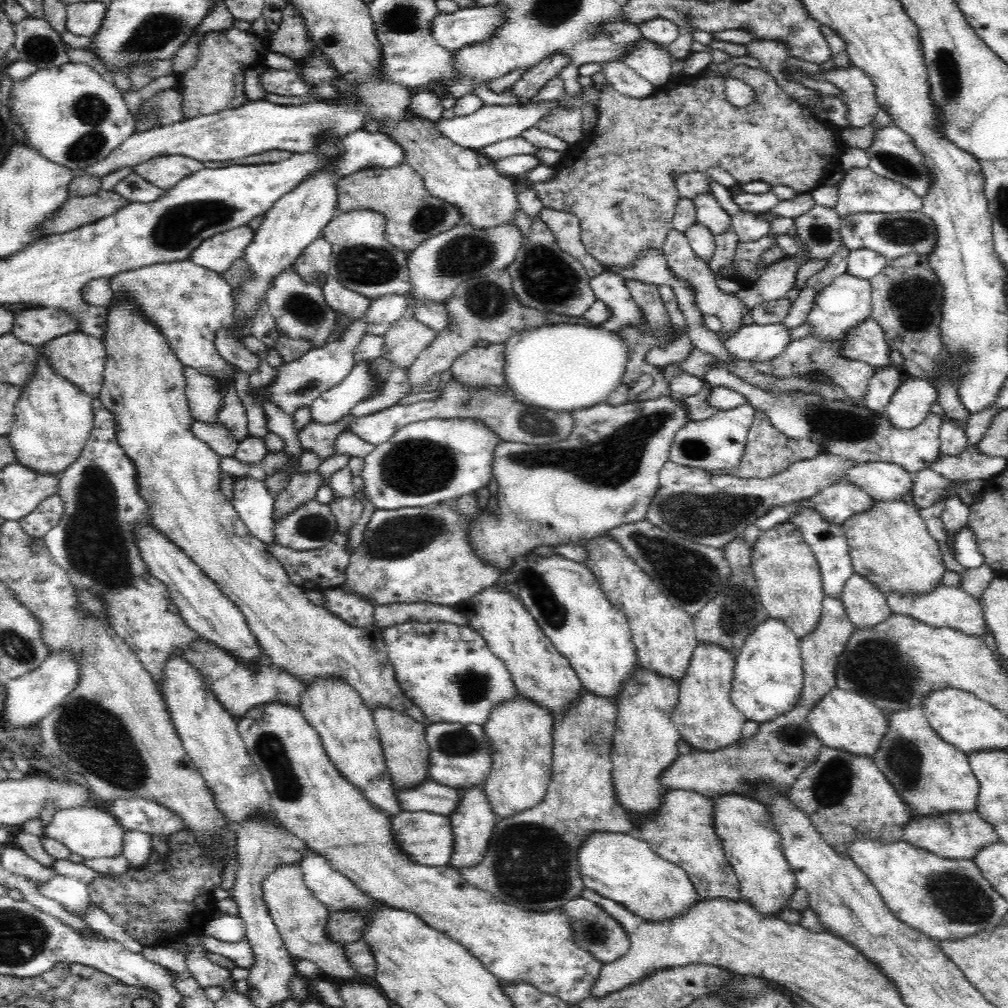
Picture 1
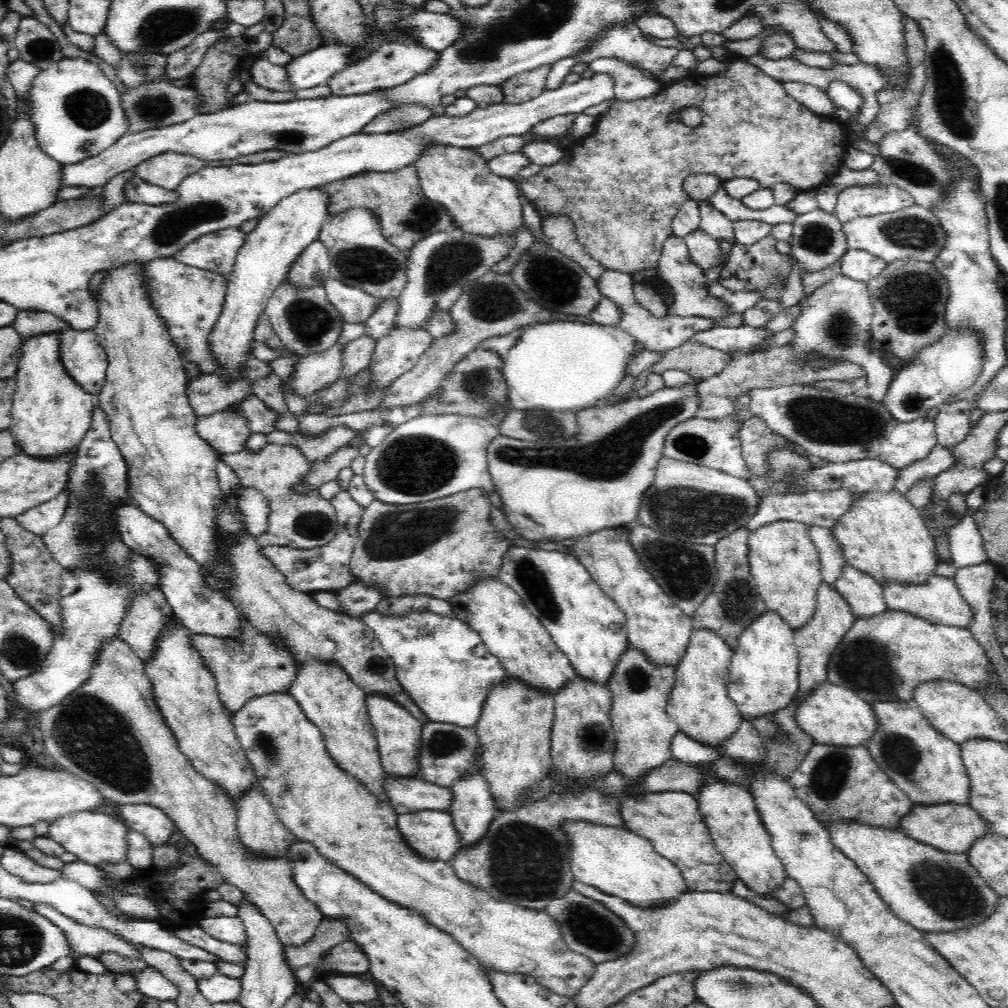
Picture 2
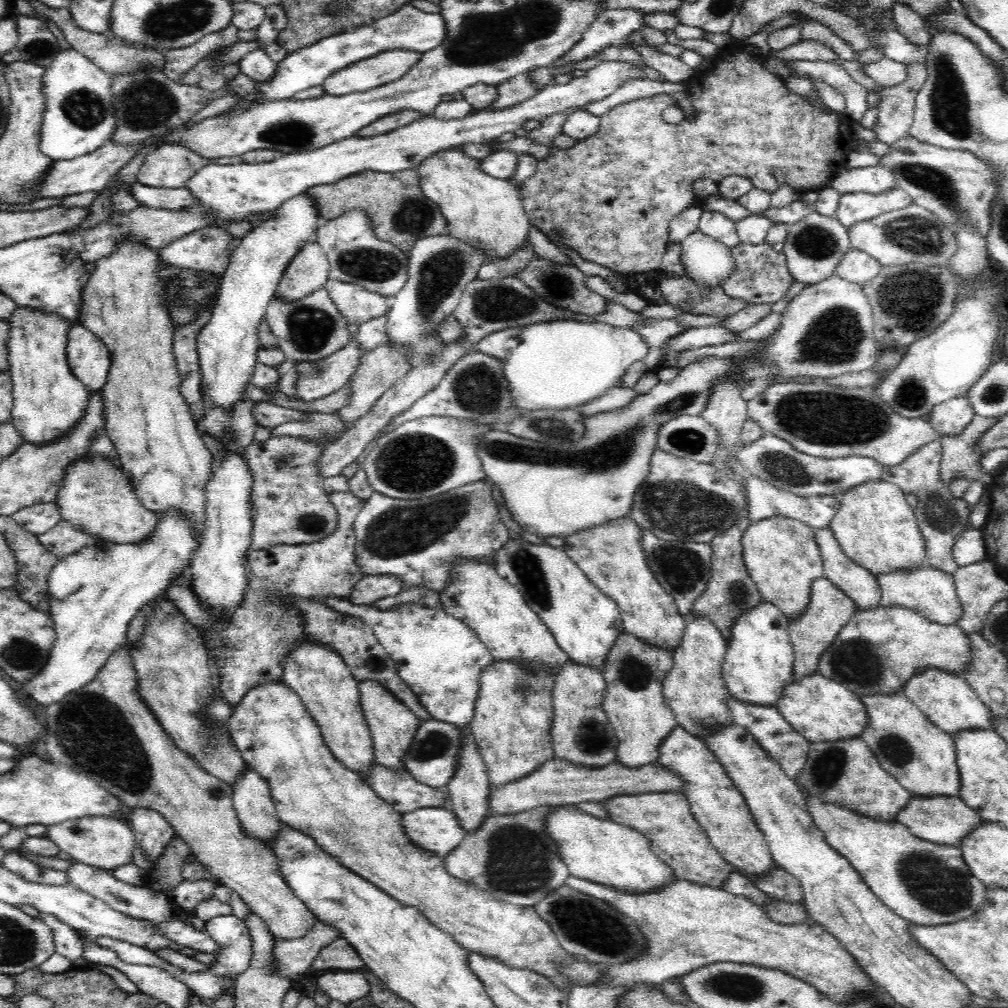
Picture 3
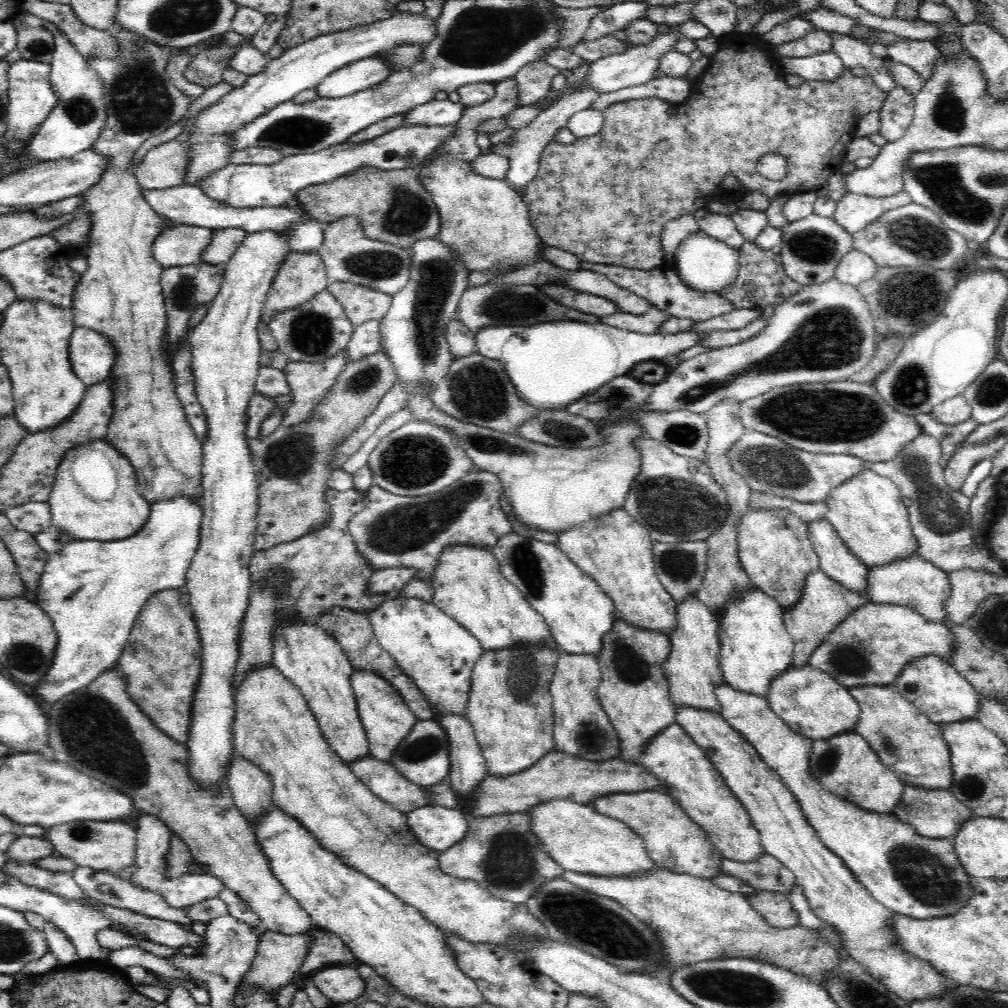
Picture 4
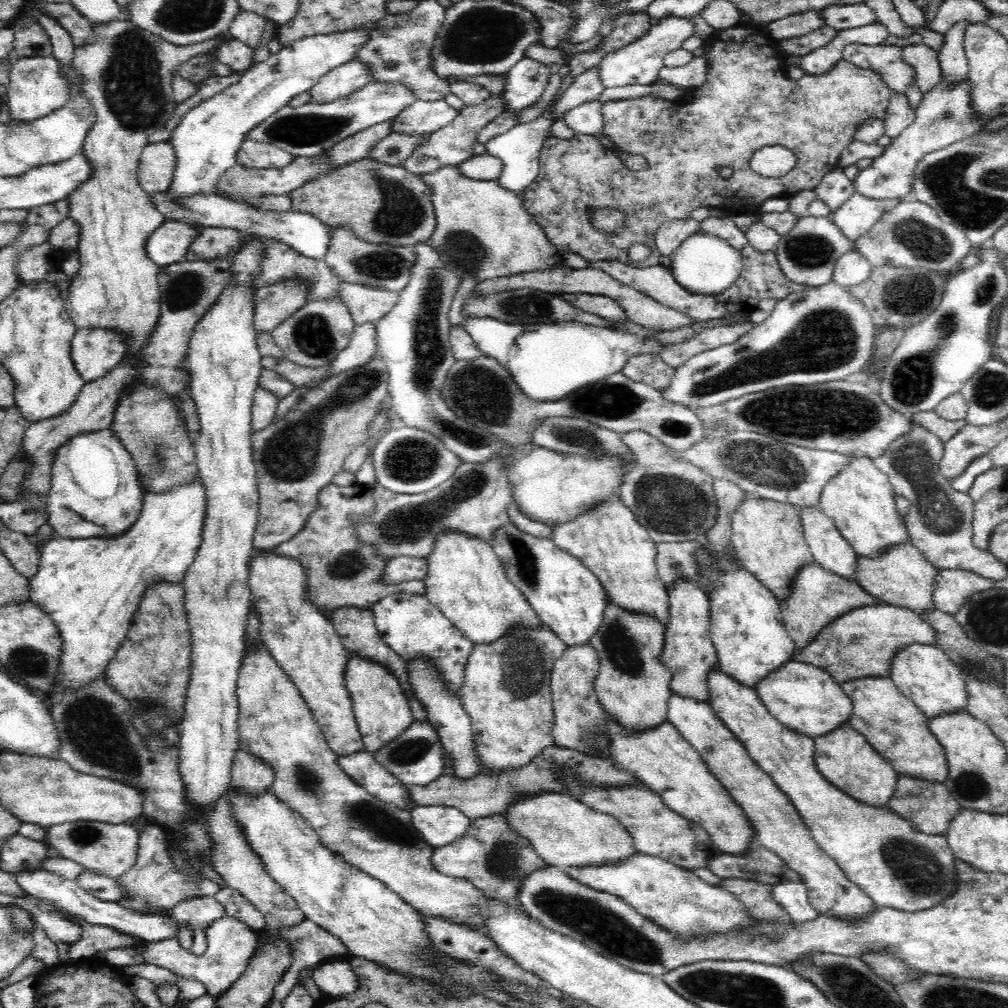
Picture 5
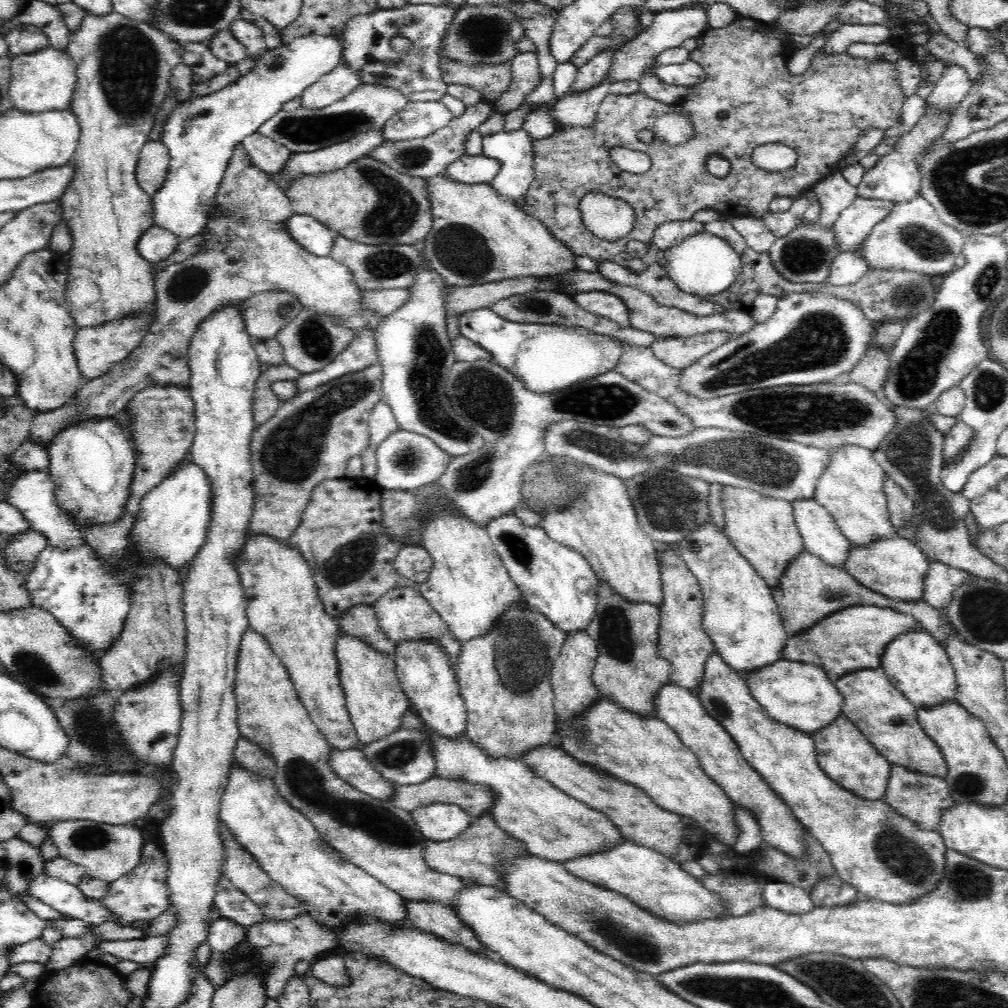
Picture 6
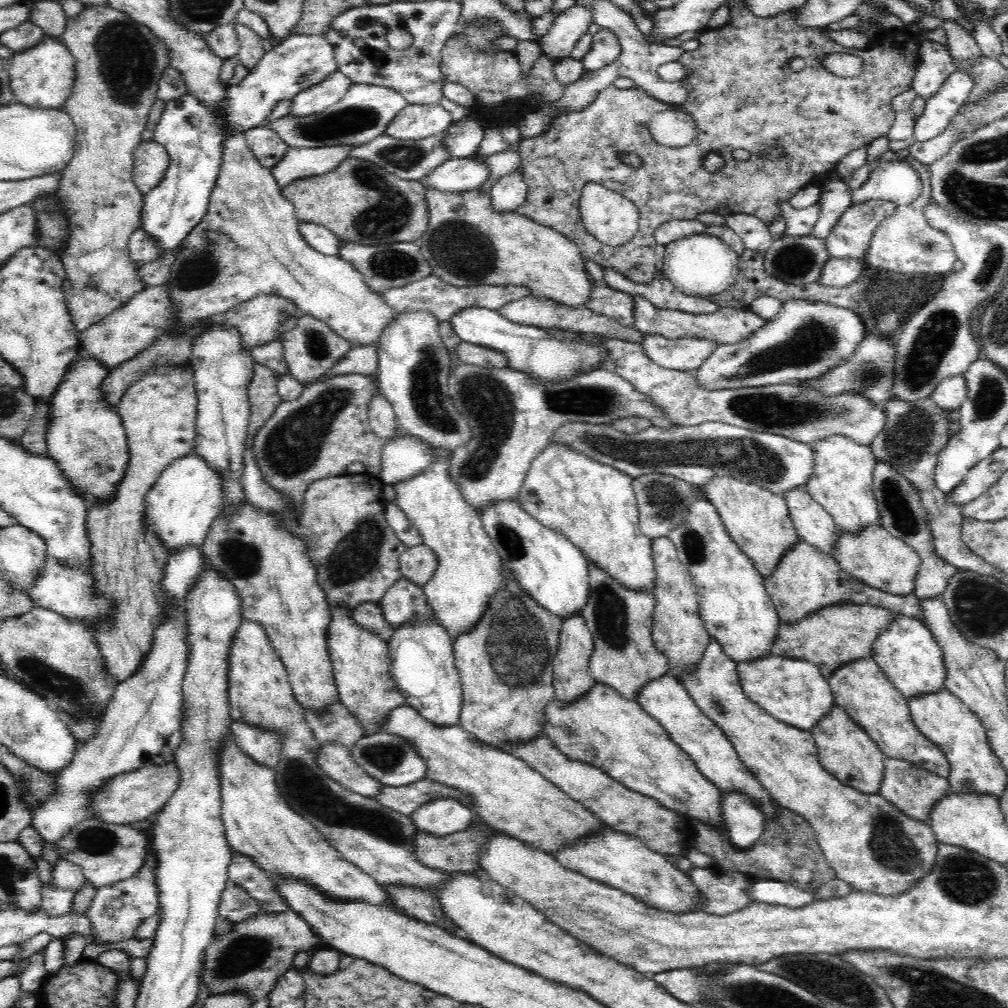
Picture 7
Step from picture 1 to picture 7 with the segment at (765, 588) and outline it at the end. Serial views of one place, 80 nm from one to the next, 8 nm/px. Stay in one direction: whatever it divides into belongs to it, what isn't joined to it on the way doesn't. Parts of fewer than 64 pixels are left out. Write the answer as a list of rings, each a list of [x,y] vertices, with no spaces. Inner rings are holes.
[[[714,474],[714,477],[706,480],[702,490],[718,510],[732,540],[748,555],[763,577],[769,576],[776,569],[784,550],[799,542],[800,537],[790,519],[787,503],[782,495],[774,494],[767,486],[758,486],[746,478]]]

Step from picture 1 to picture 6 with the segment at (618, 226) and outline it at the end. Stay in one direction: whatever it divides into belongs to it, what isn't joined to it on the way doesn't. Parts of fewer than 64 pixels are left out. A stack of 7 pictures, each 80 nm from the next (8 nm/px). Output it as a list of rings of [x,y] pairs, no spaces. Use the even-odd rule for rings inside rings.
[[[738,14],[737,18],[729,24],[727,27],[723,27],[721,29],[708,29],[704,31],[704,34],[701,36],[703,44],[702,48],[696,48],[689,52],[689,61],[698,64],[706,73],[704,76],[704,82],[699,82],[699,84],[688,87],[689,94],[684,98],[684,102],[680,104],[663,104],[662,102],[656,101],[654,98],[649,98],[645,96],[641,91],[637,91],[633,94],[608,94],[604,101],[598,107],[598,112],[596,112],[596,120],[592,122],[592,124],[562,124],[558,125],[556,128],[556,132],[552,134],[552,136],[548,136],[546,138],[540,138],[532,142],[532,150],[534,154],[534,178],[532,178],[532,182],[528,192],[522,203],[520,204],[524,213],[533,216],[538,219],[542,224],[545,224],[552,234],[560,240],[567,244],[574,254],[577,256],[589,256],[593,258],[596,262],[614,262],[621,267],[624,267],[632,273],[636,273],[639,275],[644,271],[647,271],[652,264],[657,260],[656,252],[658,252],[659,248],[653,243],[653,234],[654,230],[660,226],[660,224],[664,224],[664,222],[670,222],[676,219],[692,219],[694,214],[699,210],[712,209],[720,214],[726,216],[744,216],[744,215],[752,215],[756,218],[762,219],[762,216],[771,212],[769,208],[769,204],[776,197],[793,197],[795,198],[797,195],[802,193],[806,189],[811,189],[815,184],[818,184],[821,180],[824,180],[826,176],[832,174],[834,172],[839,171],[839,163],[840,160],[843,160],[851,151],[853,146],[858,142],[860,135],[869,131],[870,129],[876,128],[882,131],[887,131],[889,128],[892,128],[897,124],[900,110],[903,104],[906,102],[902,91],[902,81],[900,81],[899,71],[900,71],[900,60],[913,60],[914,61],[914,47],[912,43],[909,42],[909,36],[905,39],[900,37],[890,38],[890,40],[895,40],[895,45],[897,46],[897,50],[901,53],[901,56],[898,59],[882,59],[879,57],[878,59],[873,59],[871,61],[867,61],[865,59],[857,59],[846,52],[842,53],[828,53],[826,50],[826,46],[821,49],[818,49],[813,58],[811,60],[811,66],[809,67],[809,72],[806,75],[796,75],[792,74],[787,66],[787,60],[790,58],[795,52],[798,52],[799,49],[796,46],[796,42],[794,42],[794,35],[790,35],[788,33],[782,33],[780,29],[776,29],[776,22],[765,23],[759,22],[756,20],[752,20],[752,18],[745,18],[743,15]],[[668,112],[680,112],[685,114],[692,122],[694,122],[694,130],[695,133],[693,137],[685,142],[684,144],[678,146],[672,146],[668,143],[663,143],[662,141],[658,141],[653,139],[649,143],[644,143],[639,137],[638,134],[642,132],[642,130],[652,130],[652,126],[654,126],[654,120],[662,114],[668,114]],[[770,142],[782,142],[782,144],[786,144],[786,146],[790,146],[792,150],[796,152],[797,162],[793,168],[788,168],[783,172],[770,172],[766,170],[762,170],[754,164],[752,161],[752,154],[754,154],[755,148],[758,146],[762,146],[763,144],[770,144]],[[622,147],[629,149],[638,149],[639,152],[644,152],[648,154],[648,157],[651,159],[651,168],[648,172],[644,172],[642,174],[630,174],[626,173],[626,171],[620,169],[612,158],[610,157],[610,152],[612,152],[613,148]],[[710,154],[716,154],[718,157],[724,156],[724,158],[730,161],[731,171],[724,177],[716,177],[713,176],[706,169],[705,163],[707,157]],[[588,190],[599,190],[604,194],[609,194],[610,196],[615,196],[616,198],[621,198],[625,200],[628,204],[633,206],[633,209],[636,213],[636,222],[632,232],[625,236],[624,241],[607,241],[602,240],[592,234],[592,232],[588,231],[584,221],[582,220],[582,213],[580,212],[580,200],[582,200],[582,196],[588,192]],[[630,240],[638,240],[638,242],[644,242],[647,247],[647,251],[641,256],[632,256],[628,253],[626,249],[626,244],[630,242]]]

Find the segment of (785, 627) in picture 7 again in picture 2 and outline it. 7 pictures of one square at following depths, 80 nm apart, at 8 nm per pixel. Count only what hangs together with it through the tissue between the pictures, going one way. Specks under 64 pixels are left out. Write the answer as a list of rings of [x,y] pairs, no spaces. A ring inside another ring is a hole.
[[[887,609],[870,618],[856,617],[850,628],[839,646],[830,654],[830,660],[826,664],[826,678],[832,684],[853,690],[865,701],[910,700],[914,688],[930,678],[961,682],[975,690],[984,686],[984,680],[988,678],[988,674],[992,674],[992,669],[988,671],[985,649],[972,637],[969,630],[961,626],[932,624],[911,612]]]

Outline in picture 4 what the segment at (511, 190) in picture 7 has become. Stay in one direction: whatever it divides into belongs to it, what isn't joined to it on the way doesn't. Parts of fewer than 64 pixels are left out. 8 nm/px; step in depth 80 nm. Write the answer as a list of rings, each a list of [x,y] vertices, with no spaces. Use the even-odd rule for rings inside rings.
[[[582,80],[574,90],[570,90],[568,94],[562,96],[553,105],[547,108],[543,107],[540,113],[528,122],[528,126],[514,130],[511,136],[498,142],[498,144],[488,143],[490,153],[498,154],[509,161],[509,170],[504,179],[512,189],[522,192],[528,183],[537,177],[542,152],[544,152],[548,142],[555,139],[554,136],[556,136],[558,128],[567,126],[568,119],[572,114],[593,106],[599,96],[600,93],[592,85],[588,85],[586,80]]]

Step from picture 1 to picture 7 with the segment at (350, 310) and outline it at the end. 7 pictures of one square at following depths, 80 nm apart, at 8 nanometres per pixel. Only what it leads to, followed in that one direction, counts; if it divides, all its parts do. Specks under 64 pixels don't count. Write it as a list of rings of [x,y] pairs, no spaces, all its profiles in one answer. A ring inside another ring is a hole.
[[[432,274],[422,280],[407,284],[403,287],[388,289],[384,294],[384,301],[388,303],[396,312],[411,313],[426,311],[432,313],[440,322],[446,320],[454,312],[466,307],[482,307],[498,311],[499,308],[507,306],[520,298],[525,298],[528,293],[526,287],[512,285],[491,285],[480,286],[454,286],[446,283],[436,275]]]

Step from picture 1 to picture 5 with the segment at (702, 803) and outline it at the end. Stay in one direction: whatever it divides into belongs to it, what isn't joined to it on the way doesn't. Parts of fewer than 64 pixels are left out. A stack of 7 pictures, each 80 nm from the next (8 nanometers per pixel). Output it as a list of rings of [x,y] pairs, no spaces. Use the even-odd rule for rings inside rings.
[[[552,762],[550,765],[552,765],[552,772],[553,776],[555,776],[555,780],[557,780],[559,784],[564,785],[564,789],[566,789],[566,792],[570,794],[570,796],[583,802],[586,806],[596,809],[602,814],[608,814],[616,818],[616,820],[620,822],[620,825],[624,826],[624,829],[630,833],[632,843],[634,843],[634,848],[636,850],[645,852],[646,854],[655,854],[689,871],[692,870],[692,868],[704,868],[706,862],[717,853],[716,846],[712,842],[710,833],[705,828],[702,828],[697,822],[684,818],[682,815],[670,810],[660,801],[660,797],[656,796],[656,793],[653,793],[650,789],[632,785],[586,785],[586,783],[582,781],[582,777],[578,775],[578,772],[573,772],[571,768],[561,766],[561,764],[558,764],[558,768],[553,768],[555,762]]]

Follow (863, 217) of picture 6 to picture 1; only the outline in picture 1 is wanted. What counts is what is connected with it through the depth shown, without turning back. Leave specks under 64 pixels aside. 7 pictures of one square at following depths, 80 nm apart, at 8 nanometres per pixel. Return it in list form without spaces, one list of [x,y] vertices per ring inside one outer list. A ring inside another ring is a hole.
[[[853,166],[844,171],[844,178],[839,182],[836,213],[840,218],[856,213],[897,213],[921,210],[923,202],[908,187],[900,182],[878,176],[865,166]]]

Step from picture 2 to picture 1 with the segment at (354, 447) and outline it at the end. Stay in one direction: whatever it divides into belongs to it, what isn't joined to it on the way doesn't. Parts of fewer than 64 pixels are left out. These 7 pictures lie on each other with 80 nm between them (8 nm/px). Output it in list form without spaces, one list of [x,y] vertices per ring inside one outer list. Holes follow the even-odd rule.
[[[318,470],[298,472],[292,475],[288,486],[275,496],[274,519],[291,514],[301,504],[313,500],[316,497],[318,489],[321,486],[329,484],[330,478],[330,476],[328,478],[322,477]]]

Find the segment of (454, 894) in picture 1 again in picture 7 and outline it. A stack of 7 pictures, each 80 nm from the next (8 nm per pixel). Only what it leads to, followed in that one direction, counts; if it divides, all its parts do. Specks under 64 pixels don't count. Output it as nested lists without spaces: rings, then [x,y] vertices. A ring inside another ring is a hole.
[[[245,616],[240,618],[240,626],[235,633],[230,651],[228,651],[228,705],[230,705],[231,718],[256,726],[271,727],[272,730],[289,732],[287,739],[283,742],[280,762],[276,766],[278,790],[286,799],[288,806],[291,806],[306,821],[311,822],[337,850],[340,857],[376,879],[379,885],[403,884],[404,886],[417,886],[427,891],[440,888],[440,882],[444,880],[444,873],[416,861],[412,853],[412,838],[414,838],[417,826],[412,822],[411,817],[383,807],[372,797],[365,797],[342,787],[333,782],[318,767],[314,758],[316,758],[316,750],[320,746],[320,741],[314,738],[312,729],[304,721],[304,711],[294,696],[286,667],[271,646],[264,627],[260,626],[259,622],[254,622]]]

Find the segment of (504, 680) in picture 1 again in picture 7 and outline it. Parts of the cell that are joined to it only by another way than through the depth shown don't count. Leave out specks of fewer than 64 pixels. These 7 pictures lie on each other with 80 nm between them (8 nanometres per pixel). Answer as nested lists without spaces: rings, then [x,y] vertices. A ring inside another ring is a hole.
[[[404,575],[388,588],[379,603],[393,628],[412,620],[412,616],[428,616],[433,612],[423,587],[406,579]]]

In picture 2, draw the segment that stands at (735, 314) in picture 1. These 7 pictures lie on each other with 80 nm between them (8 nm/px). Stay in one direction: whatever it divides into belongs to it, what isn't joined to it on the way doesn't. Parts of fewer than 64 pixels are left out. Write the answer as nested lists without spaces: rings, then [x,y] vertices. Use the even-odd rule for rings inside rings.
[[[670,235],[664,243],[659,266],[657,268],[661,279],[673,290],[675,295],[674,305],[666,307],[666,314],[674,316],[703,316],[704,318],[720,318],[726,316],[725,304],[716,298],[711,298],[708,289],[704,287],[707,275],[702,267],[692,263],[688,247],[683,238]]]

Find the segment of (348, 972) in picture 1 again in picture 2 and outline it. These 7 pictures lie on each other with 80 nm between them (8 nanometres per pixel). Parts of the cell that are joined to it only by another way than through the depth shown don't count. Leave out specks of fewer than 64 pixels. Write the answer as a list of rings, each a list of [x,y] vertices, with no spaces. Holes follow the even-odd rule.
[[[120,638],[104,646],[97,658],[90,678],[60,704],[41,712],[40,732],[44,734],[46,753],[71,774],[92,782],[104,798],[120,805],[150,803],[168,815],[176,830],[190,841],[200,857],[208,861],[223,882],[234,885],[248,903],[256,906],[276,931],[283,944],[304,944],[312,938],[316,926],[323,920],[322,913],[308,901],[300,887],[294,883],[292,865],[284,857],[255,854],[248,850],[237,833],[237,808],[225,788],[205,778],[192,766],[189,758],[180,751],[178,741],[166,725],[154,697],[152,683],[144,673],[142,659]]]

